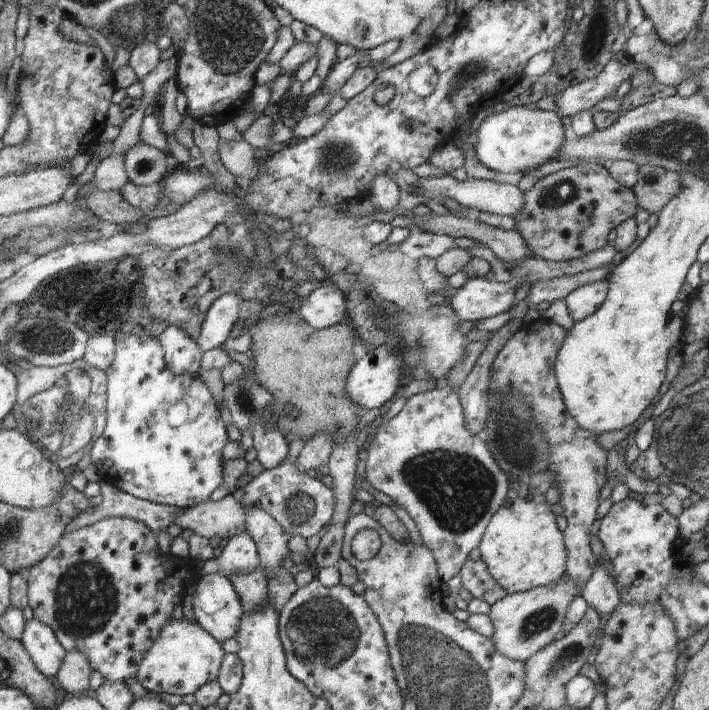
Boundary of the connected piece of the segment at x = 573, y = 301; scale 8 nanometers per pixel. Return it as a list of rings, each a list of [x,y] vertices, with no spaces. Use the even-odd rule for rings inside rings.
[[[598,281],[589,285],[582,285],[573,290],[566,298],[565,303],[569,315],[580,321],[593,315],[607,297],[607,282]]]

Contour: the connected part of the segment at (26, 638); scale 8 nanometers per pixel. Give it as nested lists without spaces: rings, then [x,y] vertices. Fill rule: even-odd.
[[[34,618],[26,622],[21,643],[36,668],[44,676],[57,675],[67,652],[49,626]]]

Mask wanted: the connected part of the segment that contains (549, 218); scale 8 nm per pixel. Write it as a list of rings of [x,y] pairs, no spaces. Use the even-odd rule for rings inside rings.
[[[580,163],[542,177],[523,192],[522,206],[514,218],[515,230],[534,257],[547,261],[569,261],[604,248],[608,244],[608,234],[621,222],[634,217],[637,209],[636,195],[632,189],[616,182],[608,168],[598,163]]]

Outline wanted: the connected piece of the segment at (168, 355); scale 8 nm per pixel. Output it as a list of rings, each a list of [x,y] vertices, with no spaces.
[[[168,327],[159,334],[166,366],[175,375],[197,375],[203,352],[179,327]]]

